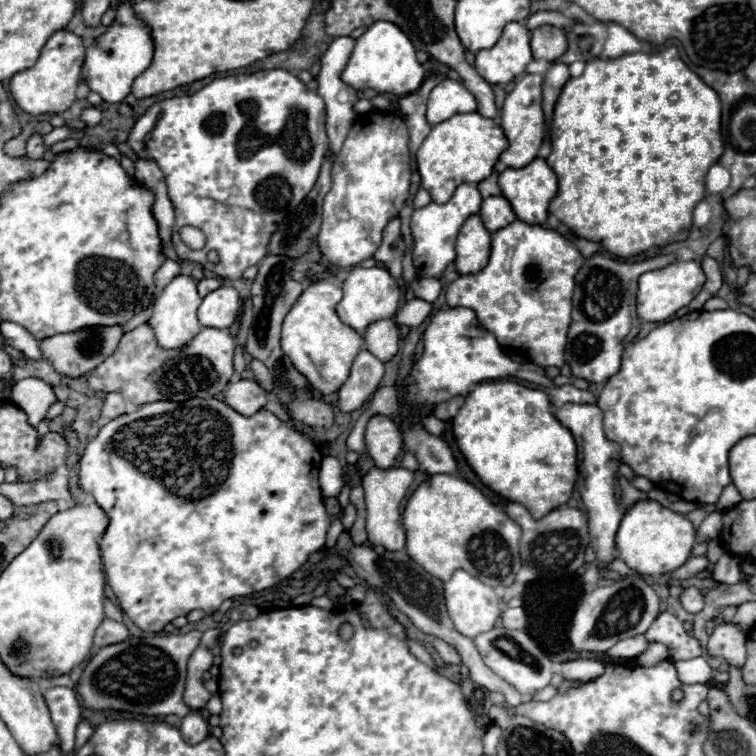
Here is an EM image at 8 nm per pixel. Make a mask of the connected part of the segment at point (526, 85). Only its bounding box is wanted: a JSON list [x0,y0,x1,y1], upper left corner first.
[500,74,548,168]

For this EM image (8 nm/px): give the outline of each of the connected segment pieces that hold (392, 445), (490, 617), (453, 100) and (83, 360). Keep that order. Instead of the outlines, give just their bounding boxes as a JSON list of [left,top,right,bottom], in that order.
[[366,416,402,468],[444,570,500,638],[426,78,478,126],[40,326,122,378]]

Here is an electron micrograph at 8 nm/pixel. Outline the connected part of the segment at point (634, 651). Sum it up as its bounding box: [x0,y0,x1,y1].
[606,634,650,660]

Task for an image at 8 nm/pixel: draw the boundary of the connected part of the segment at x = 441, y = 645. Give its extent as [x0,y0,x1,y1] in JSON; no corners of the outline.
[434,638,460,664]

